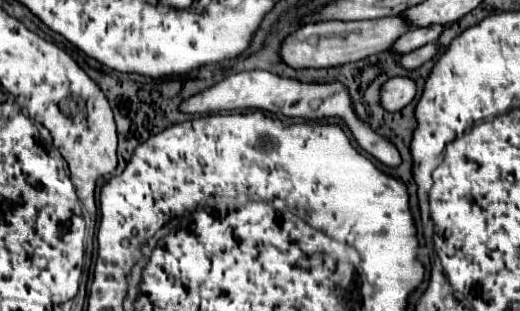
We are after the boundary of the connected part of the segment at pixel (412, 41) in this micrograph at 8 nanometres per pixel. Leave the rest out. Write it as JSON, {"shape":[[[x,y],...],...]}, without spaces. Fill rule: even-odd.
{"shape":[[[432,24],[432,26],[426,26],[426,28],[410,28],[410,32],[404,32],[396,44],[392,46],[394,52],[398,54],[408,54],[428,42],[436,42],[438,36],[448,28],[448,24],[440,26],[440,24]]]}

